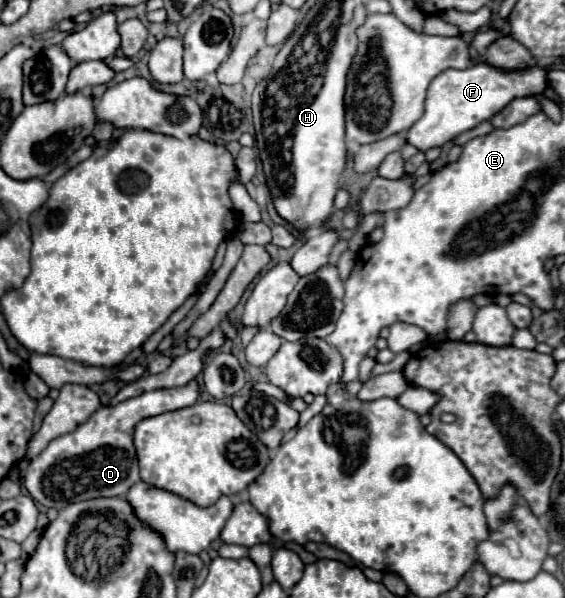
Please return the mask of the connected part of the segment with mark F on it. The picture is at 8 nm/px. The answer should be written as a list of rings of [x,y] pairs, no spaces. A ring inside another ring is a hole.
[[[487,63],[471,65],[465,71],[447,69],[439,73],[431,87],[427,89],[425,113],[423,117],[405,133],[407,143],[417,147],[419,151],[427,151],[431,147],[441,147],[447,141],[453,141],[459,133],[477,127],[481,121],[491,119],[499,113],[507,103],[525,95],[541,95],[547,87],[547,71],[543,67],[533,67],[525,71],[501,71],[489,67]]]

